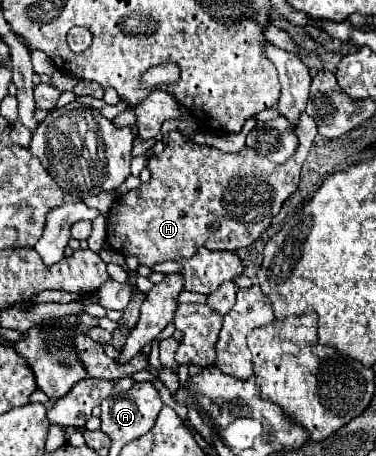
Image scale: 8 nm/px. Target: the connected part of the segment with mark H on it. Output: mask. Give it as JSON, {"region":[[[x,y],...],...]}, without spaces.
{"region":[[[301,113],[295,131],[299,137],[299,147],[295,155],[283,165],[275,165],[269,159],[263,159],[261,155],[251,151],[251,147],[243,147],[235,153],[225,153],[209,145],[187,141],[177,131],[169,133],[169,143],[163,153],[149,159],[151,179],[147,183],[141,183],[137,189],[119,195],[117,201],[111,205],[107,213],[105,243],[125,257],[137,257],[139,265],[147,267],[153,267],[167,259],[193,257],[203,245],[215,251],[235,251],[241,247],[249,247],[261,237],[271,219],[279,213],[283,201],[289,199],[289,195],[297,189],[299,171],[309,153],[313,137],[317,135],[317,125],[307,113]]]}

